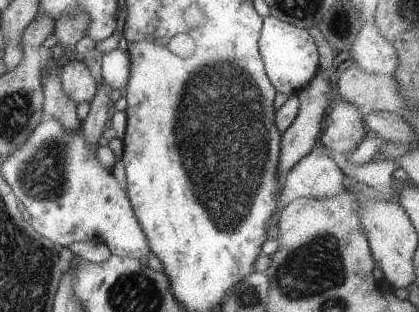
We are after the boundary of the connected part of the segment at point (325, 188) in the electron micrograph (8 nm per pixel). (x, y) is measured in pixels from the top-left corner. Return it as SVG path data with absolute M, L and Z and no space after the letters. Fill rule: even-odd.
M315 146L284 176L283 190L278 196L279 209L285 208L292 200L305 197L332 197L344 191L343 171L331 156L327 147Z

